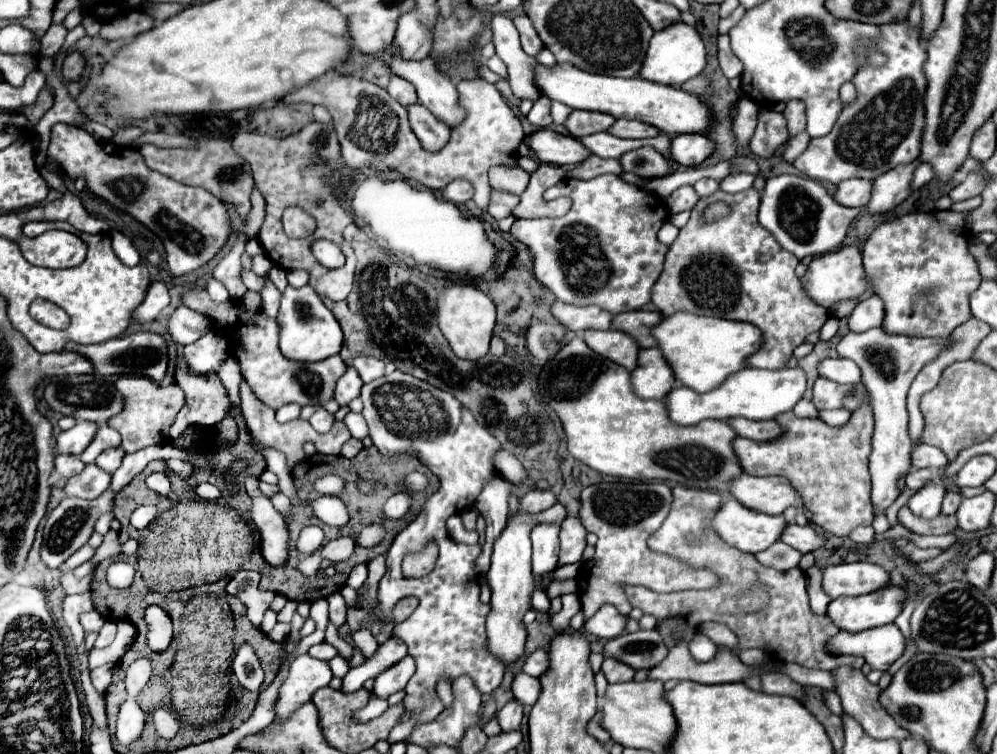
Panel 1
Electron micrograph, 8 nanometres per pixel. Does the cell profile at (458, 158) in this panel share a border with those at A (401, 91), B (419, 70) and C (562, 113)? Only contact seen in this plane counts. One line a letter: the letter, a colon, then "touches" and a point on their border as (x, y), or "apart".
A: touches (395, 98)
B: touches (462, 107)
C: apart

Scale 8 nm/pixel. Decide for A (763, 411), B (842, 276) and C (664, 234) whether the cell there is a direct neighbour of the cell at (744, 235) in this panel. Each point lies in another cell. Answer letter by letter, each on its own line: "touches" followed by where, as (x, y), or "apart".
A: touches (766, 368)
B: touches (811, 297)
C: touches (675, 237)

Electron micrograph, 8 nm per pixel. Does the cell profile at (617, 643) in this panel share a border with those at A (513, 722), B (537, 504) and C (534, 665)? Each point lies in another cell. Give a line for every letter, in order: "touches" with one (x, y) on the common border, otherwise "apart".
A: apart
B: apart
C: apart

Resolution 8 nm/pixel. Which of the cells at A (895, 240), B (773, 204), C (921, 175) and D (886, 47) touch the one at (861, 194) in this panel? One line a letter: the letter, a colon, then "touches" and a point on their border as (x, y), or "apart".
A: apart
B: touches (845, 206)
C: apart
D: touches (856, 178)

